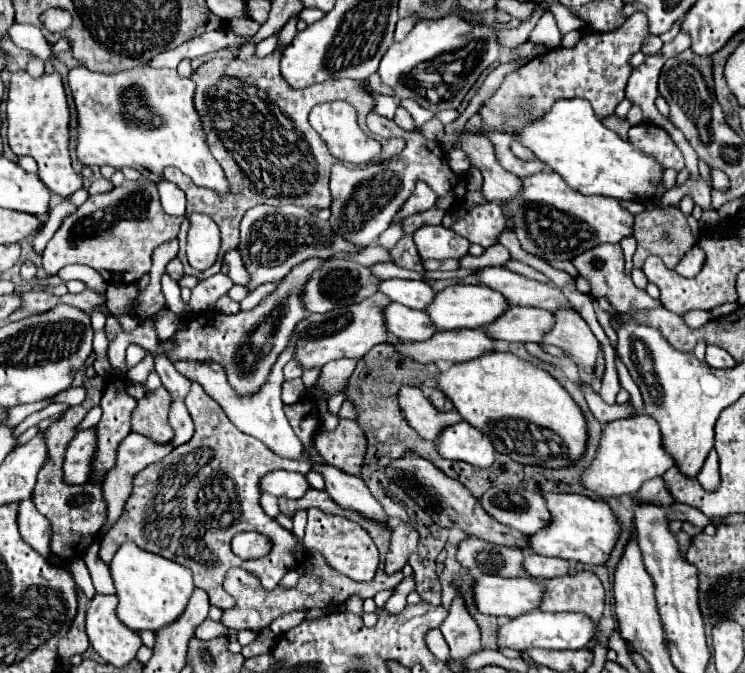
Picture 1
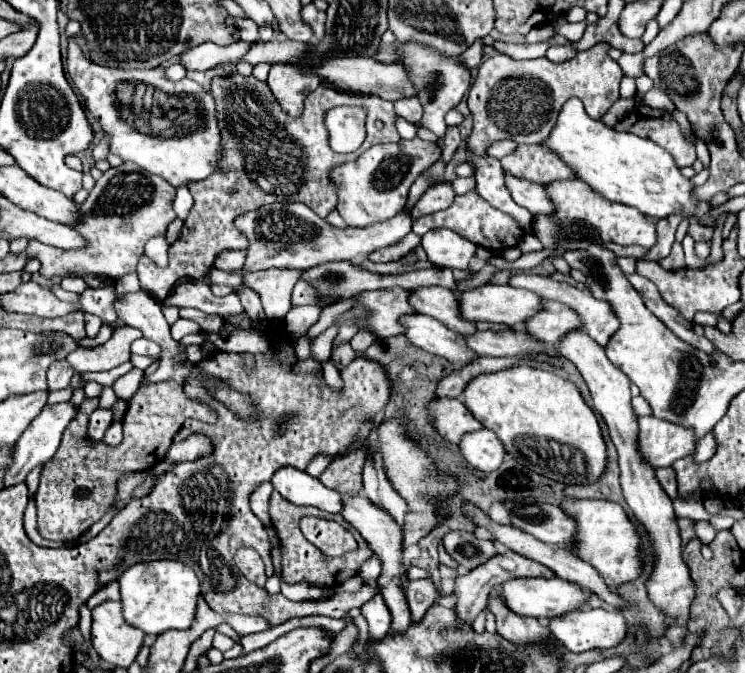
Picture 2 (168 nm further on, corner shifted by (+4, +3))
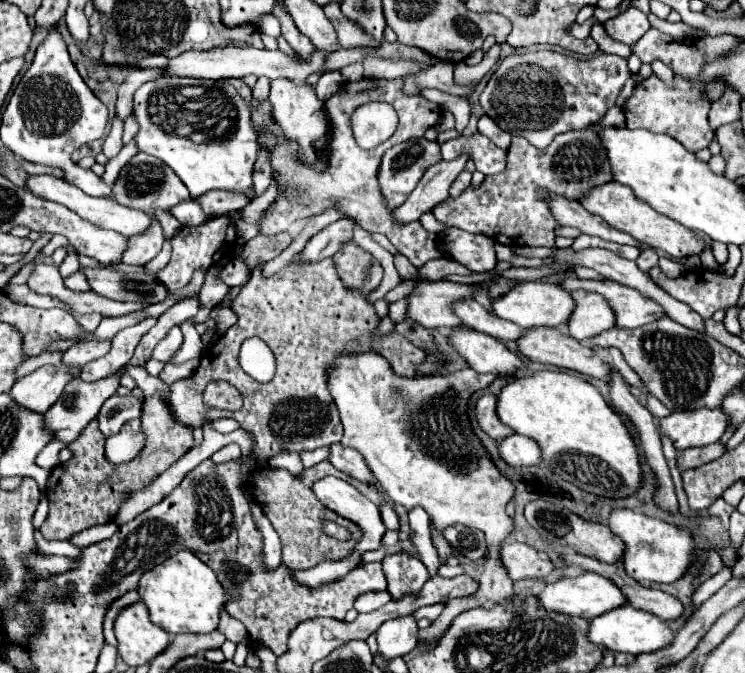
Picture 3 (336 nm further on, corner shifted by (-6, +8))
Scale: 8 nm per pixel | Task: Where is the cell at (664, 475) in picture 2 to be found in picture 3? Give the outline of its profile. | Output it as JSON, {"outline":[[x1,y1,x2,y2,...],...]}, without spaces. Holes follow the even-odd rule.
{"outline":[[720,441,710,443,708,447,692,447,682,453,682,457,678,459,678,467,680,467,680,471,690,469,690,467,698,467,698,465,704,465,704,463,718,459,724,453,726,453,726,445]]}

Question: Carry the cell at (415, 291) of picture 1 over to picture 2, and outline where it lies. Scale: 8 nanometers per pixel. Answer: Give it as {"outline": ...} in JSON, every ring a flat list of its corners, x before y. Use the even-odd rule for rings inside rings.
{"outline":[[414,288,408,296,410,306,418,314,432,316,446,324,446,328,460,332,460,334,472,334,476,328,474,324,466,322,458,314,458,298,452,290,446,288]]}

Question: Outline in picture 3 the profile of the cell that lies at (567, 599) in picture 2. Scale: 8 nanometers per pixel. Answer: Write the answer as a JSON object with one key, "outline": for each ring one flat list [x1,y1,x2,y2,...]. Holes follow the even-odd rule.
{"outline":[[586,573,580,577,564,577,564,579,552,581,538,595,538,599,548,611,558,611,558,613,574,615,574,617,584,617,584,619,594,619,596,615,604,615,616,607,626,605,626,597,616,587,616,583,612,583,612,579,606,579,596,573]]}

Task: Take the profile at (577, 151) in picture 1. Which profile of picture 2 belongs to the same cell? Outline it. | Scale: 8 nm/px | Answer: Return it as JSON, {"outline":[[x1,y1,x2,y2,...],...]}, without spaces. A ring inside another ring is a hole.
{"outline":[[570,98,562,106,556,126,552,128,550,136,542,140,540,146,558,154,558,158,574,170,576,178,584,180,606,200,634,206,654,220,684,210,686,216,694,216,710,226,716,226,716,222,708,220,708,202,694,202,692,184,680,174,672,156,664,148,660,148,652,140,634,136,630,132,618,132,604,126,600,120,590,118,578,98]]}

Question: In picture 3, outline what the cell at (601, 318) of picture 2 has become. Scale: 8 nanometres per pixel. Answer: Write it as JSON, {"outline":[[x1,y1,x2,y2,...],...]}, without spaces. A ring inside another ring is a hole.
{"outline":[[566,277,566,281,560,283,566,291,586,289,596,291,604,295,604,299,610,303,616,315,616,327,642,327,646,323,652,323,656,319,666,317,666,311,656,303,654,299,646,297,640,291,634,291,632,287,624,287,616,281,584,281,576,277]]}

